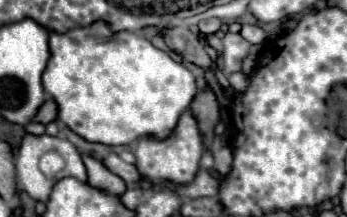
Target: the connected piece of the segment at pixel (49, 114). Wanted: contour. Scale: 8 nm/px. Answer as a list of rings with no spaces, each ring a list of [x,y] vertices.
[[[45,100],[45,104],[41,104],[41,108],[37,110],[37,114],[33,116],[31,122],[39,122],[39,124],[49,124],[57,120],[57,108],[53,100]]]

